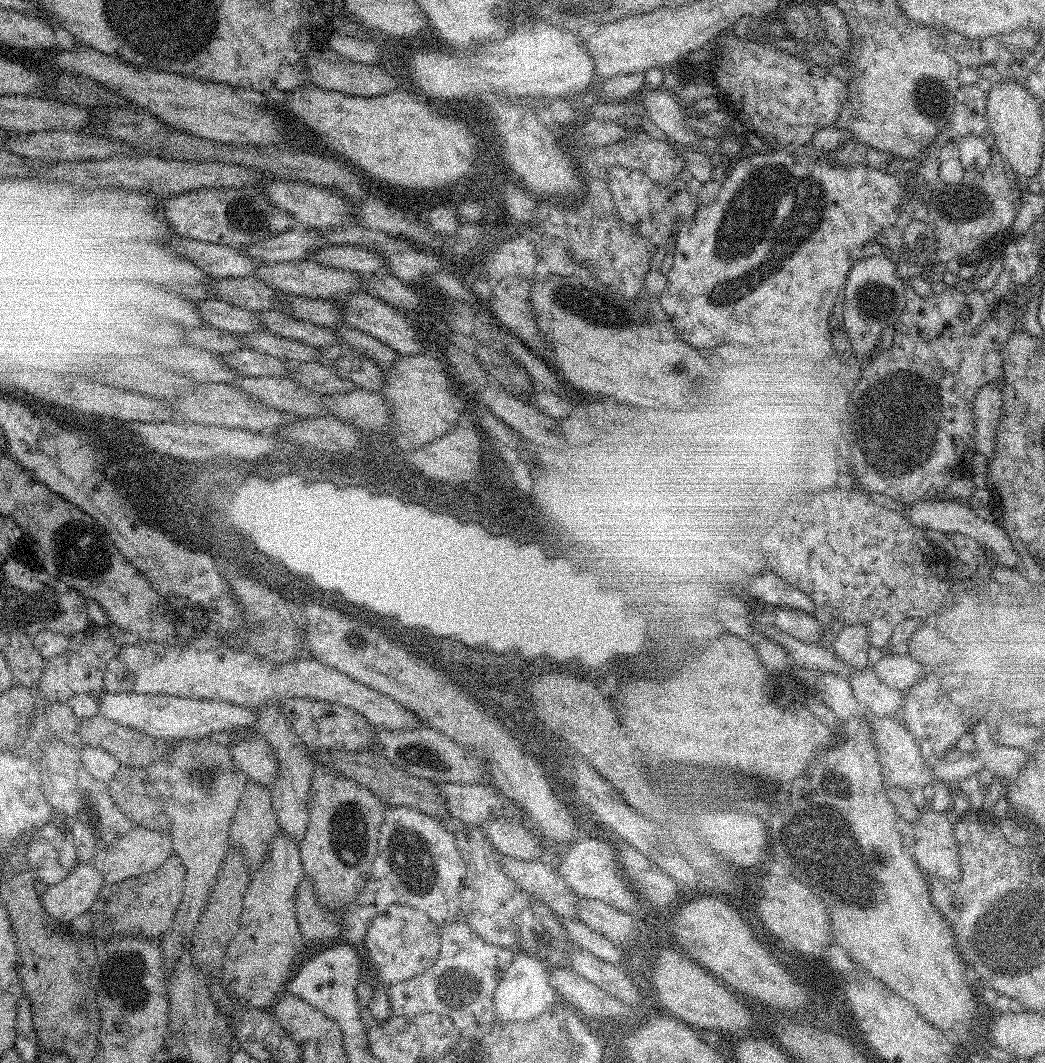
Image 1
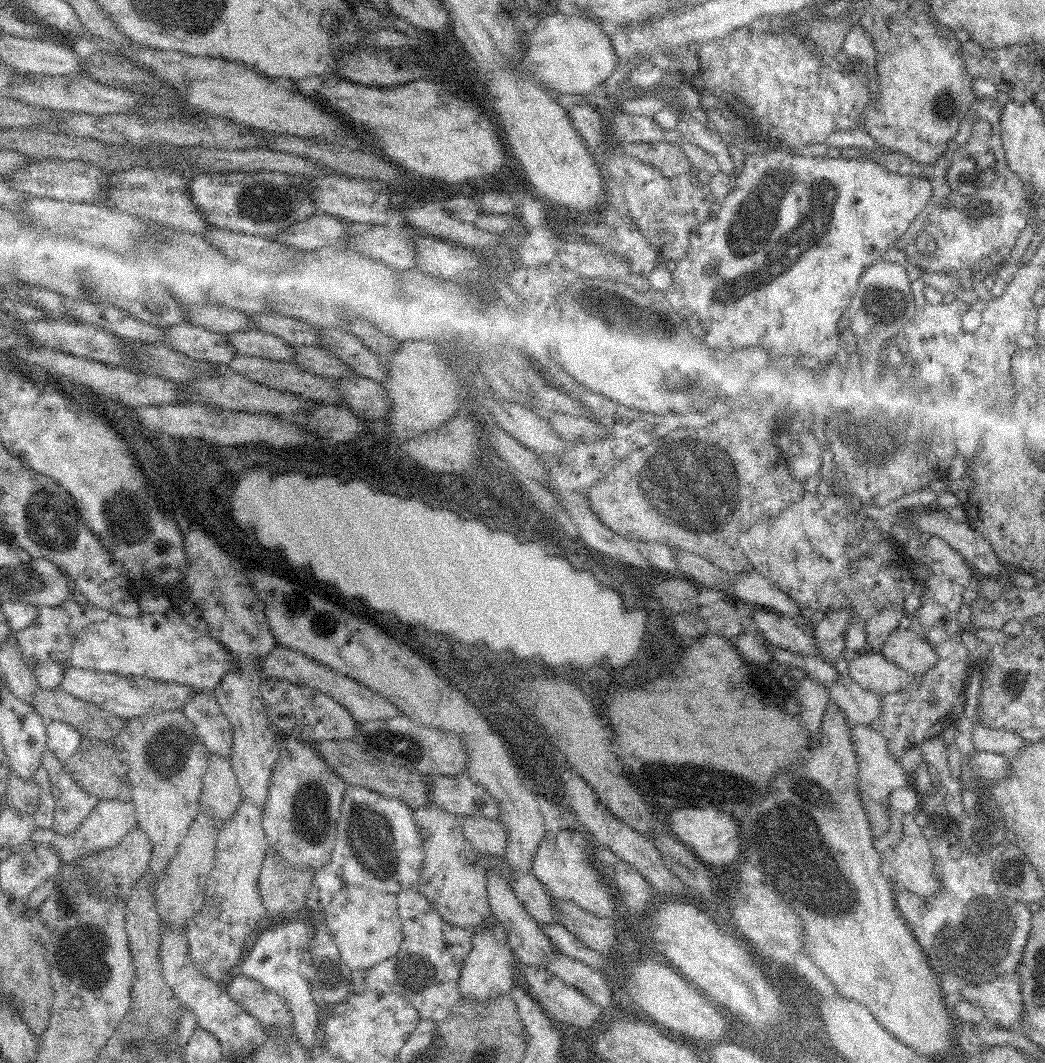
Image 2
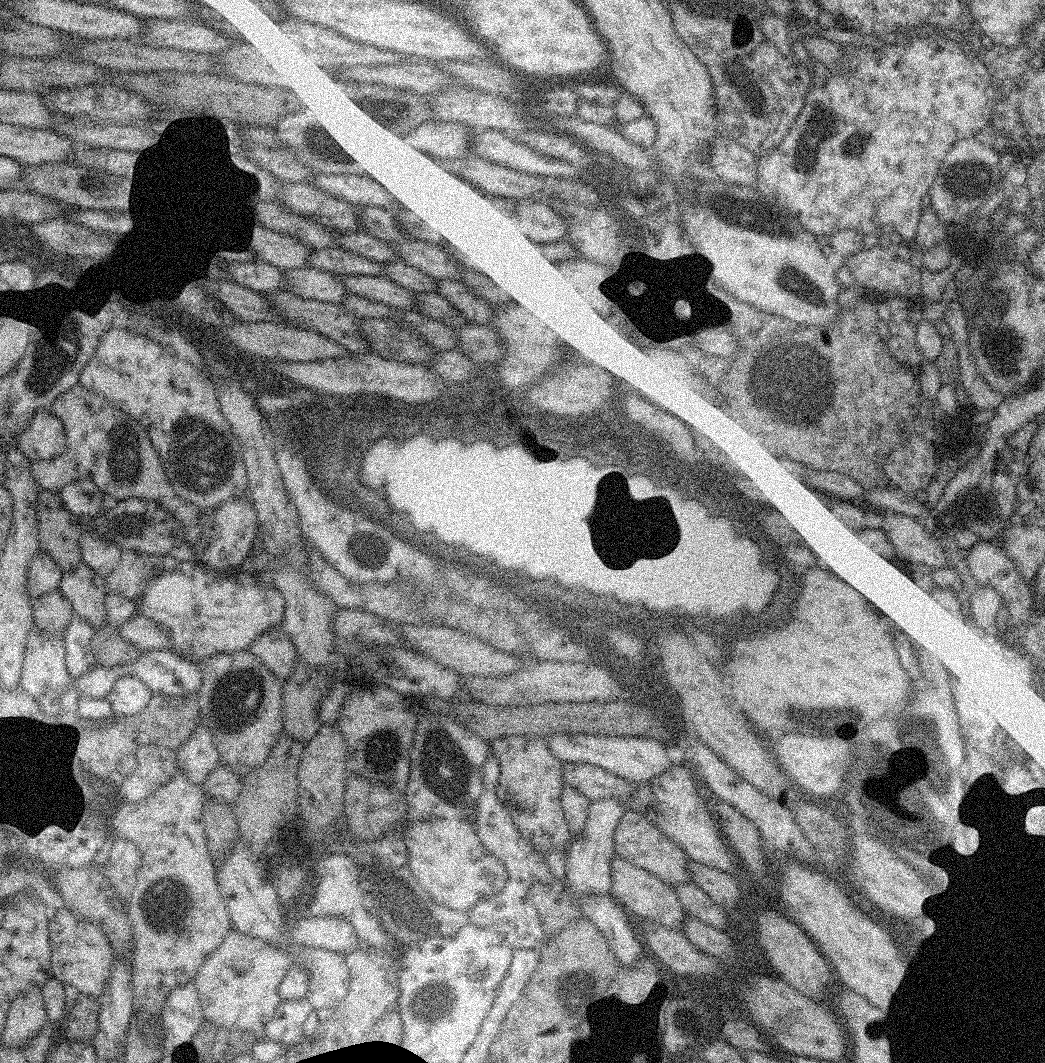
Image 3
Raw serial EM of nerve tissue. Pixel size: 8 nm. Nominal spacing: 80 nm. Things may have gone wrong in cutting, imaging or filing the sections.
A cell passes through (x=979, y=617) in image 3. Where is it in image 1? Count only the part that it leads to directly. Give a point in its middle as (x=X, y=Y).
(x=873, y=696)

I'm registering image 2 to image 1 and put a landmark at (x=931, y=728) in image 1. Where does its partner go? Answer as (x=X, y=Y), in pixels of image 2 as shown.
(x=895, y=731)

